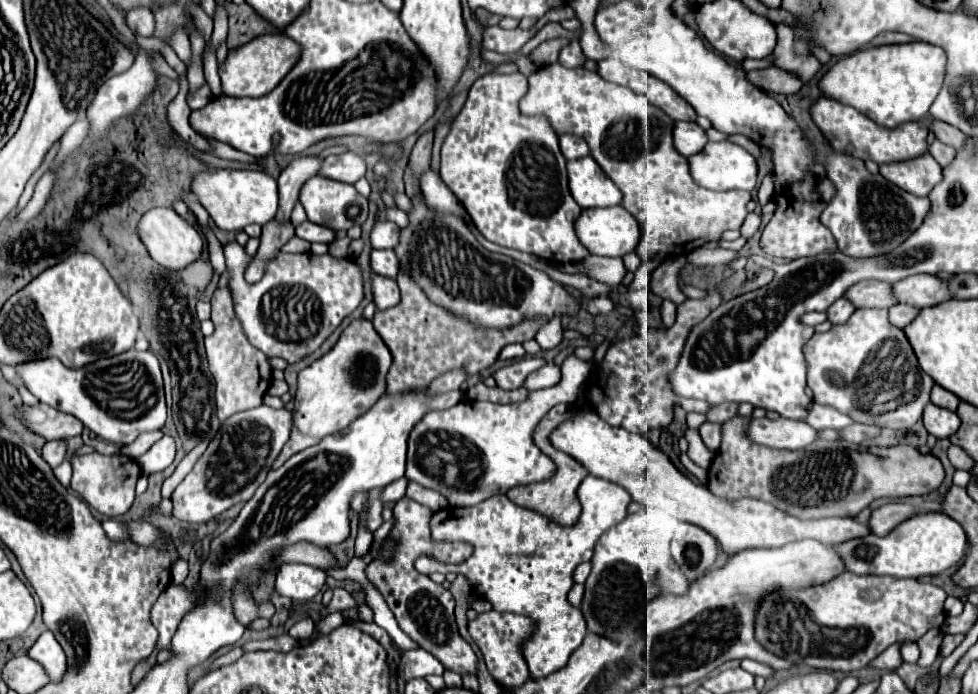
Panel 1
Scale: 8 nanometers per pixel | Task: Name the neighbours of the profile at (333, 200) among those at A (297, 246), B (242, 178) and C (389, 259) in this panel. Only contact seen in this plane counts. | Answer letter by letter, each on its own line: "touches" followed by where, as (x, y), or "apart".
A: apart
B: apart
C: apart

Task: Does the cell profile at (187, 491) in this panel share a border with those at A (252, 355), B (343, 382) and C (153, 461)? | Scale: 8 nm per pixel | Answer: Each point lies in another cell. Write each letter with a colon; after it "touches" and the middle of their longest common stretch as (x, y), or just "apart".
A: touches (241, 411)
B: touches (286, 441)
C: apart

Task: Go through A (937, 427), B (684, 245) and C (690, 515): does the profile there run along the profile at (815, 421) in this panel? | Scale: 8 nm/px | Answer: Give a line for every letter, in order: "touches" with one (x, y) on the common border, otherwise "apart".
A: apart
B: apart
C: apart

